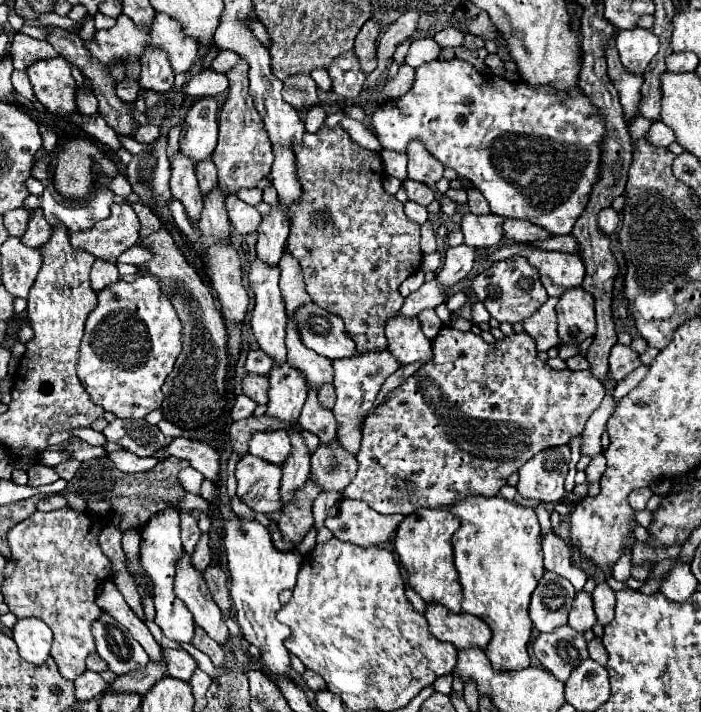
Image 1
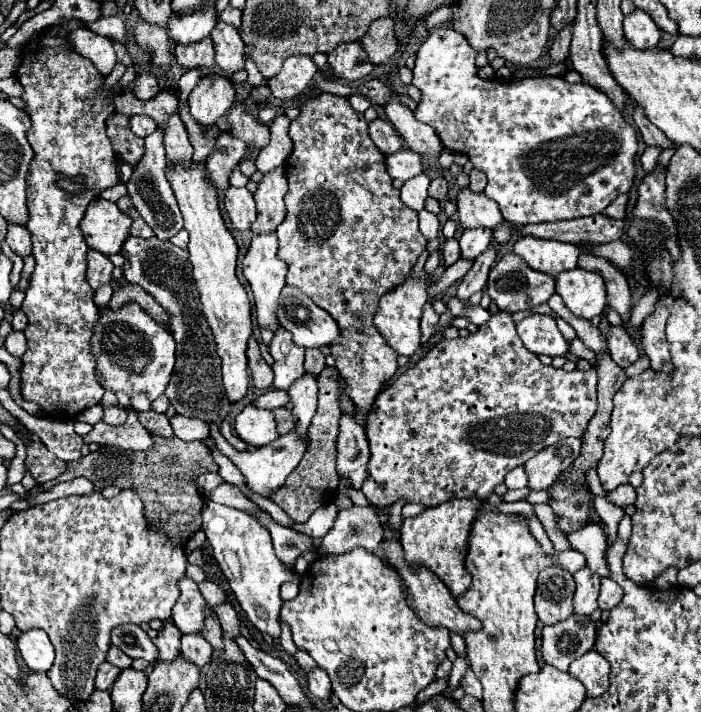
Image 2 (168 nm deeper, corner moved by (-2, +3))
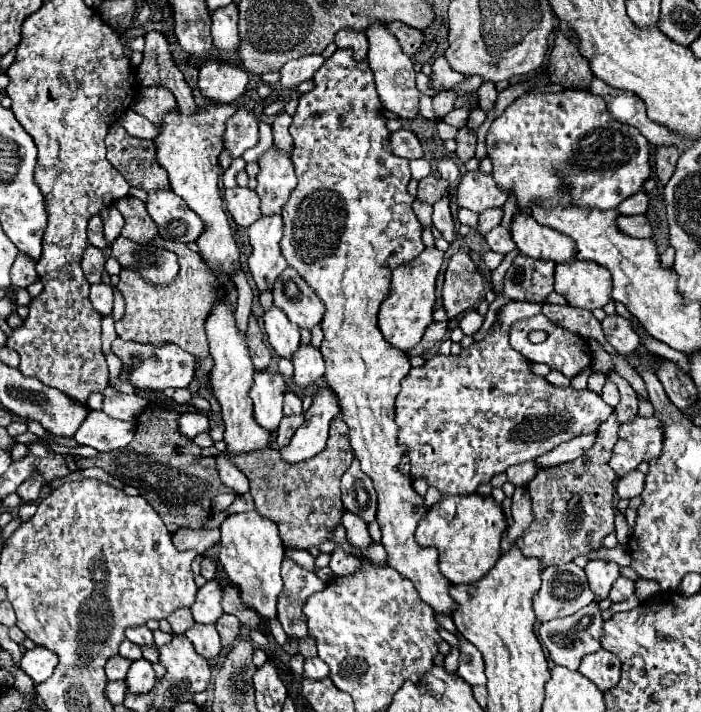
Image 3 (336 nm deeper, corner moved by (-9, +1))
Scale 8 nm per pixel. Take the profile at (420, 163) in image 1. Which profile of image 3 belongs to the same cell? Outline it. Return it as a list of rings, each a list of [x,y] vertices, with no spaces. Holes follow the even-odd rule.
[[[383,23],[369,27],[365,31],[367,41],[369,41],[369,67],[375,73],[375,83],[377,83],[377,93],[381,103],[385,105],[387,111],[395,113],[401,119],[413,119],[419,113],[419,91],[415,87],[415,69],[413,69],[413,61],[401,51],[397,39],[385,29]]]

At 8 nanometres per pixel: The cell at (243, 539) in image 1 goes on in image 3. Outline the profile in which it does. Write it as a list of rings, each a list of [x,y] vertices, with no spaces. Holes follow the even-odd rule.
[[[249,511],[249,513],[235,513],[229,515],[221,525],[221,553],[219,553],[219,563],[225,569],[227,577],[231,579],[231,583],[241,591],[241,599],[245,605],[249,605],[253,611],[259,613],[261,619],[271,621],[277,617],[277,597],[283,589],[283,579],[281,579],[281,561],[285,557],[285,547],[281,543],[279,537],[279,529],[277,523],[273,523],[267,517],[261,517],[257,511]]]

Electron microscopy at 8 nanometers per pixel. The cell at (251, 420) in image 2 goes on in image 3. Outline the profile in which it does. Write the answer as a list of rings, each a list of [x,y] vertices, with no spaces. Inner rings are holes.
[[[273,371],[255,373],[255,383],[249,391],[249,397],[253,399],[255,407],[253,417],[269,433],[275,433],[279,421],[283,419],[283,395],[285,395],[285,381],[279,373]]]

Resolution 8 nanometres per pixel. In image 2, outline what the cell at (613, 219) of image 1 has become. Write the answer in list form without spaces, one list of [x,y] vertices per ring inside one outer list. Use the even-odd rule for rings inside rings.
[[[620,195],[610,203],[610,207],[604,211],[604,215],[612,217],[612,219],[624,219],[626,217],[626,205],[628,205],[628,195]]]

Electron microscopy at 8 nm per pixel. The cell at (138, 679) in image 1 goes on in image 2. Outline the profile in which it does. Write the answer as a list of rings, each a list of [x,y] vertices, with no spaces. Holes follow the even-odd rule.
[[[166,619],[164,627],[158,631],[158,637],[154,639],[154,645],[160,649],[158,661],[172,661],[178,657],[180,637],[182,637],[182,633],[180,633],[180,629],[176,629],[174,621]]]

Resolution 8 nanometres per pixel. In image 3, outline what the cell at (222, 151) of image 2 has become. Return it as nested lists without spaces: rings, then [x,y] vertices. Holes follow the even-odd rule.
[[[239,109],[229,121],[227,121],[227,129],[223,135],[225,141],[225,149],[231,153],[233,159],[241,157],[247,149],[255,147],[259,139],[259,131],[257,131],[257,119],[247,113],[245,109]]]

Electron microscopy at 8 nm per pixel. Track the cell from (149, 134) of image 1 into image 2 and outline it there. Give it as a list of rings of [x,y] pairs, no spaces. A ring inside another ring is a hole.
[[[134,115],[134,117],[130,117],[130,129],[138,137],[148,137],[150,133],[154,133],[156,123],[154,123],[154,119],[150,119],[146,115]]]

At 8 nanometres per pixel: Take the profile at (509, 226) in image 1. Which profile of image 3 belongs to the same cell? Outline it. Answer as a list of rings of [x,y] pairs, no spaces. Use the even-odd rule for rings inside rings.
[[[619,215],[615,221],[617,229],[629,237],[649,237],[653,233],[651,225],[647,223],[645,215],[633,215],[633,217],[625,217]]]

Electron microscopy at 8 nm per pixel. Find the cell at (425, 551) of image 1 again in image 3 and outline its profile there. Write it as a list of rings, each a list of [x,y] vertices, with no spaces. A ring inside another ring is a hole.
[[[479,493],[442,497],[419,521],[415,539],[419,545],[433,545],[439,551],[439,569],[453,583],[477,583],[501,555],[501,533],[507,529],[503,509],[493,497]]]

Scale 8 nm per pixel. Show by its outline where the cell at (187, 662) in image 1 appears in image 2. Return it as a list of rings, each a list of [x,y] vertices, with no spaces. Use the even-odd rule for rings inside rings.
[[[192,633],[192,635],[182,635],[182,655],[186,661],[204,667],[212,659],[214,649],[202,637],[202,633]]]

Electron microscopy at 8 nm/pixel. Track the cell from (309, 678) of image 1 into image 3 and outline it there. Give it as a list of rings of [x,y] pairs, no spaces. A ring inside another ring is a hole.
[[[305,637],[299,641],[299,653],[303,655],[303,659],[313,659],[317,657],[317,649],[315,649],[315,643],[311,637]]]

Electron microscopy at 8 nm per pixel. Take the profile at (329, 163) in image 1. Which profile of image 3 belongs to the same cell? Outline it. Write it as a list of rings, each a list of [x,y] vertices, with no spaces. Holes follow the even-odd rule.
[[[337,49],[313,77],[315,89],[299,97],[299,107],[291,123],[291,135],[295,141],[291,161],[295,165],[299,183],[283,207],[285,233],[281,239],[281,251],[287,259],[287,265],[307,281],[307,285],[327,307],[321,325],[325,333],[321,343],[321,353],[327,363],[325,379],[339,399],[343,421],[349,427],[353,453],[361,461],[361,471],[373,479],[379,493],[377,521],[383,535],[381,541],[387,551],[387,565],[393,567],[401,577],[409,579],[415,585],[419,597],[439,615],[451,617],[457,609],[457,603],[449,595],[451,583],[441,575],[437,567],[437,551],[419,547],[413,537],[419,519],[427,513],[423,497],[413,491],[407,467],[397,469],[403,457],[403,447],[397,441],[399,429],[395,425],[395,397],[401,391],[401,379],[411,369],[409,357],[407,353],[397,351],[391,343],[387,343],[377,325],[379,307],[389,295],[393,267],[403,263],[407,265],[421,251],[425,251],[421,241],[423,227],[411,207],[415,197],[407,193],[407,183],[411,179],[409,161],[393,155],[389,147],[389,129],[385,127],[385,117],[381,113],[383,105],[375,91],[369,63],[357,63],[351,55],[351,51]]]

